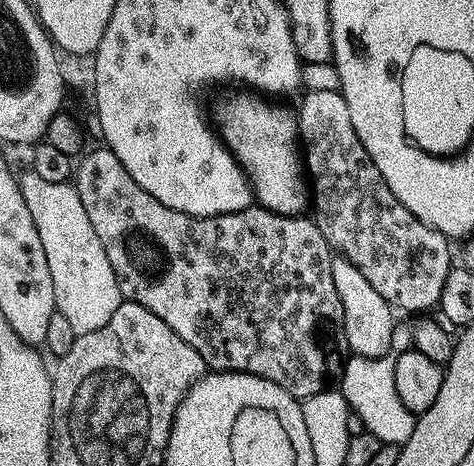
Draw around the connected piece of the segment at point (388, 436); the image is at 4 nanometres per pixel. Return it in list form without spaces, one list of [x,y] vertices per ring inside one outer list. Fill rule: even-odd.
[[[403,324],[396,325],[390,354],[383,354],[380,358],[348,357],[341,375],[341,389],[351,412],[361,416],[367,432],[379,437],[384,444],[407,442],[415,427],[416,415],[411,414],[405,404],[401,404],[401,396],[397,396],[397,384],[393,384],[396,356],[412,349],[411,336],[410,329],[406,330]]]

